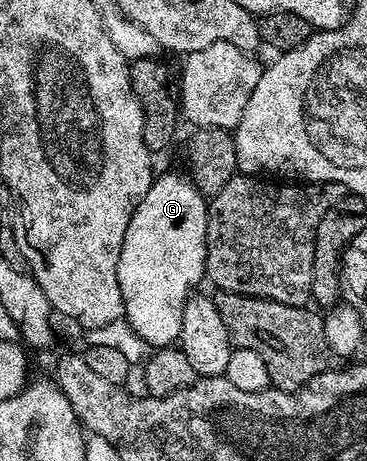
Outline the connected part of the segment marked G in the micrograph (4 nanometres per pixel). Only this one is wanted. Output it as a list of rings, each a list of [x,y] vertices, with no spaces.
[[[157,174],[153,178],[150,189],[146,193],[146,197],[142,197],[142,201],[138,205],[138,209],[134,209],[134,217],[130,217],[130,225],[126,225],[126,237],[122,241],[122,249],[118,257],[118,285],[122,289],[122,301],[124,302],[124,319],[127,320],[129,326],[132,327],[134,333],[142,340],[148,343],[152,349],[173,346],[179,340],[180,330],[182,329],[182,313],[186,309],[186,301],[193,294],[194,289],[205,278],[204,266],[206,265],[206,225],[208,224],[208,204],[209,200],[192,184],[191,179],[180,175],[160,175]]]

